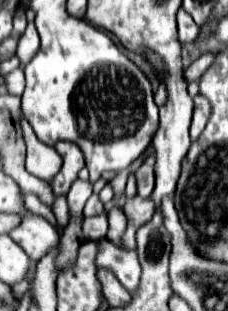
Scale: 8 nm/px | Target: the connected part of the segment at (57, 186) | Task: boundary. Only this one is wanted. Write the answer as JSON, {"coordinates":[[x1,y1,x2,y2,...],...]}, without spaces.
{"coordinates":[[58,142,56,152,62,156,64,164,56,174,56,178,52,180,52,192,60,196,60,194,68,194,70,184,78,178,78,172,84,168,84,156,80,148,72,142]]}

